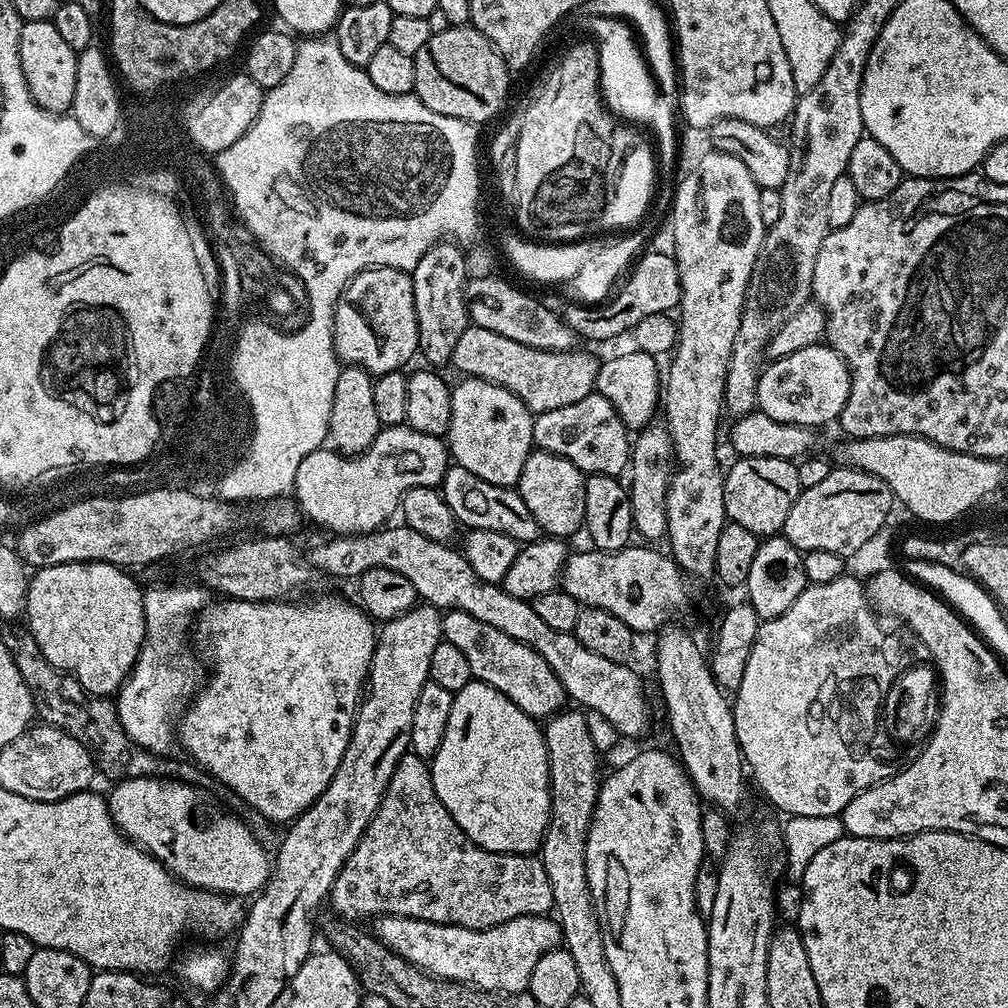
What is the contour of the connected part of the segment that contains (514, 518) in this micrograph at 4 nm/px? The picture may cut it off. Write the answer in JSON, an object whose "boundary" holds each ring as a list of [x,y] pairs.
{"boundary":[[[453,463],[444,475],[442,495],[446,506],[450,506],[457,521],[465,529],[498,530],[498,534],[506,534],[521,545],[541,539],[542,533],[538,522],[534,522],[534,514],[530,514],[530,509],[527,508],[526,502],[522,502],[515,487],[503,488],[491,484],[478,478],[478,474],[470,474],[470,470],[466,470],[461,464]]]}

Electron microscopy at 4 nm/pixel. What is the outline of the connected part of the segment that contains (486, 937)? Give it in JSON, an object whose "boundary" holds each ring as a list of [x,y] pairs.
{"boundary":[[[551,915],[510,918],[510,922],[489,928],[435,924],[409,916],[381,916],[375,924],[375,938],[414,967],[439,980],[453,980],[484,992],[525,991],[538,958],[562,944],[559,923]]]}

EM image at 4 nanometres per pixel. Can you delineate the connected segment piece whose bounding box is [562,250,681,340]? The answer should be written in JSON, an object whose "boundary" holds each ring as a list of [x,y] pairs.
{"boundary":[[[645,251],[635,261],[631,272],[632,277],[624,285],[622,285],[623,283],[619,285],[619,288],[621,287],[620,293],[618,293],[618,288],[615,295],[604,300],[603,303],[593,303],[589,306],[587,303],[575,302],[576,304],[570,305],[565,312],[562,312],[562,318],[571,326],[577,337],[584,339],[585,336],[588,340],[612,340],[615,336],[622,335],[624,331],[625,335],[629,330],[636,328],[638,322],[642,322],[642,318],[650,318],[650,314],[658,314],[659,312],[671,313],[679,307],[681,298],[680,271],[677,268],[676,259],[671,253]]]}

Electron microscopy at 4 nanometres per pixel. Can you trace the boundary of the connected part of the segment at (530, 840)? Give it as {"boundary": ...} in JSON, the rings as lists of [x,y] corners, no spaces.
{"boundary":[[[478,679],[455,693],[450,722],[446,722],[446,734],[442,734],[442,746],[431,757],[430,767],[434,790],[442,806],[450,810],[454,822],[458,822],[475,844],[491,852],[515,852],[517,856],[539,853],[552,805],[548,751],[541,725],[514,706],[506,694]]]}

